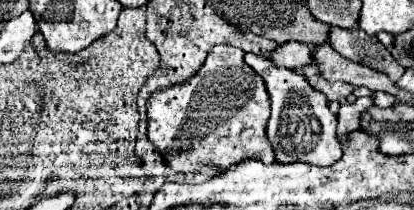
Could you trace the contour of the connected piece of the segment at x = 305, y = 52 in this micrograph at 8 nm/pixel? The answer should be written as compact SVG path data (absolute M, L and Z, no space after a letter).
M290 43L290 45L280 45L274 53L270 53L270 59L276 65L284 65L286 69L294 67L304 67L314 61L314 47L312 45L302 45L302 43Z

